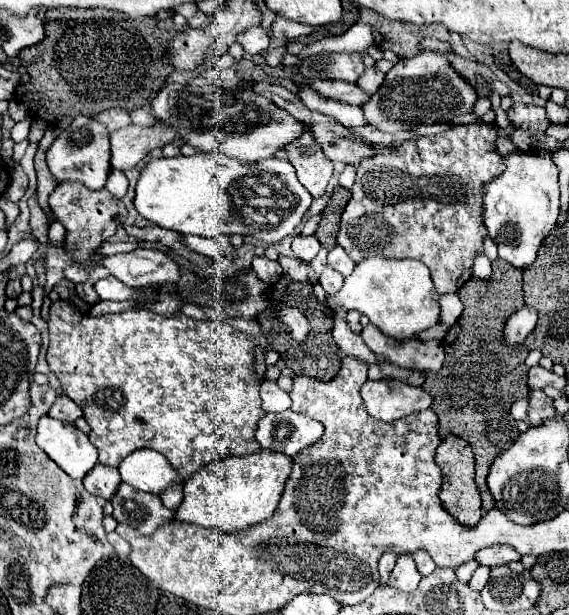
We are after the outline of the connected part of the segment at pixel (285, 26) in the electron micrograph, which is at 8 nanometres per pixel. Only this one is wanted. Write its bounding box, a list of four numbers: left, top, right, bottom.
[271,17,313,41]

